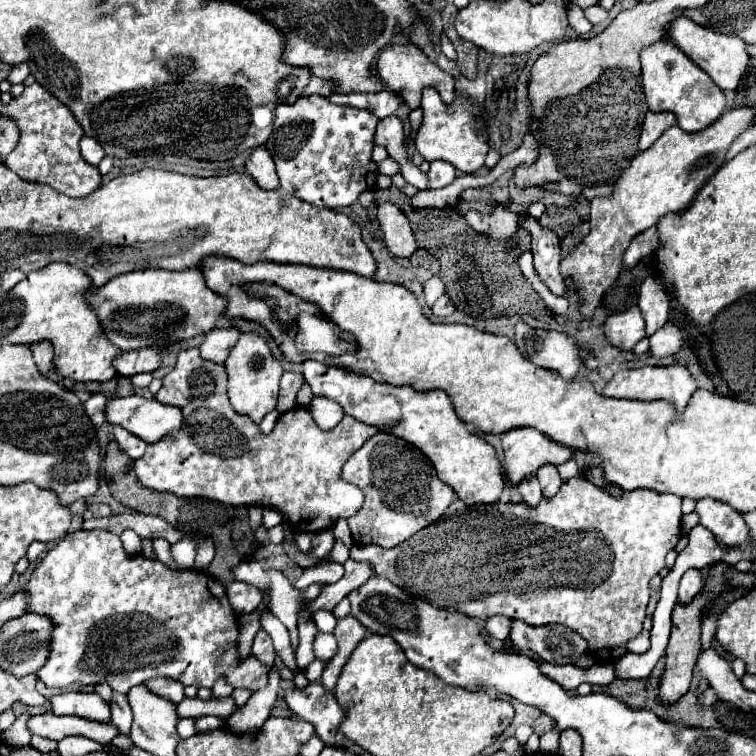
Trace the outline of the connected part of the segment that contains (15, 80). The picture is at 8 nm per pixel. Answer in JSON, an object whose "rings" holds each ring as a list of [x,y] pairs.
{"rings":[[[28,64],[14,66],[14,68],[12,68],[12,72],[10,72],[10,76],[8,76],[8,82],[10,82],[10,84],[22,84],[22,82],[26,80],[26,76],[28,76],[28,74],[30,74]]]}

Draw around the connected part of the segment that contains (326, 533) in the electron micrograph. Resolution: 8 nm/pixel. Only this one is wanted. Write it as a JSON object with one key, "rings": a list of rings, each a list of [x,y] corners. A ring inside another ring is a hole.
{"rings":[[[322,530],[322,532],[314,534],[314,536],[312,536],[312,544],[314,544],[314,548],[312,548],[310,556],[320,556],[320,554],[330,554],[330,550],[332,550],[334,542],[336,542],[336,538],[334,538],[332,530]]]}

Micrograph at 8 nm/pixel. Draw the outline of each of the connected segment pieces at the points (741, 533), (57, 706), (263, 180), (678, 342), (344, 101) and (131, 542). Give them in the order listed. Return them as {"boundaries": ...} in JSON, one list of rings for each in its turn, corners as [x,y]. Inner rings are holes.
{"boundaries":[[[[702,498],[696,504],[696,512],[702,518],[702,526],[706,526],[722,544],[732,548],[748,548],[750,532],[748,526],[732,506],[726,506],[718,500]]],[[[82,692],[58,694],[52,698],[52,712],[90,718],[96,722],[110,722],[110,704],[102,700],[100,694],[82,694]]],[[[258,146],[248,162],[246,162],[246,172],[256,180],[256,184],[264,190],[276,190],[280,186],[278,182],[278,174],[274,170],[274,162],[268,154],[268,150],[264,146]]],[[[668,322],[662,330],[658,330],[650,338],[650,354],[656,358],[666,358],[678,352],[680,346],[682,346],[682,332],[680,332],[680,324],[674,322]]],[[[390,88],[376,94],[372,92],[370,94],[332,94],[328,96],[328,100],[340,106],[354,106],[360,110],[370,110],[376,118],[390,116],[404,104],[404,98],[398,92],[392,92]]],[[[124,530],[120,534],[120,540],[122,540],[122,546],[128,554],[140,554],[142,552],[142,538],[138,534],[134,534],[132,530]]]]}

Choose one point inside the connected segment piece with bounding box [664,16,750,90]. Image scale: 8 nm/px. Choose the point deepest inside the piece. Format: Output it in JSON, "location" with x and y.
{"location":[725,59]}

